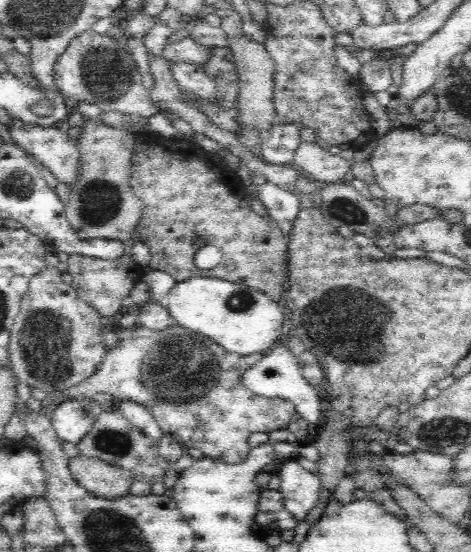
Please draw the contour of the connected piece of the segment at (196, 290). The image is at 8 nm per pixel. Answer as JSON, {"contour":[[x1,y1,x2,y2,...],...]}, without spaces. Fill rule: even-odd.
{"contour":[[191,276,176,282,165,296,171,320,189,331,199,332,227,352,247,356,273,348,283,335,282,305,258,288,217,276]]}

